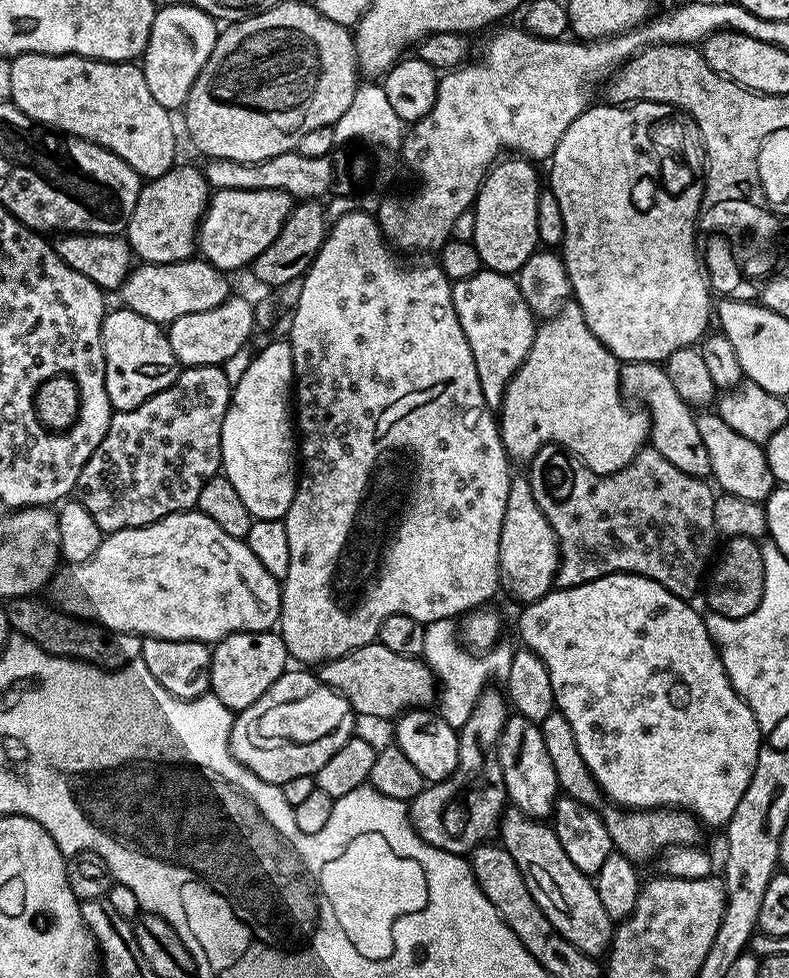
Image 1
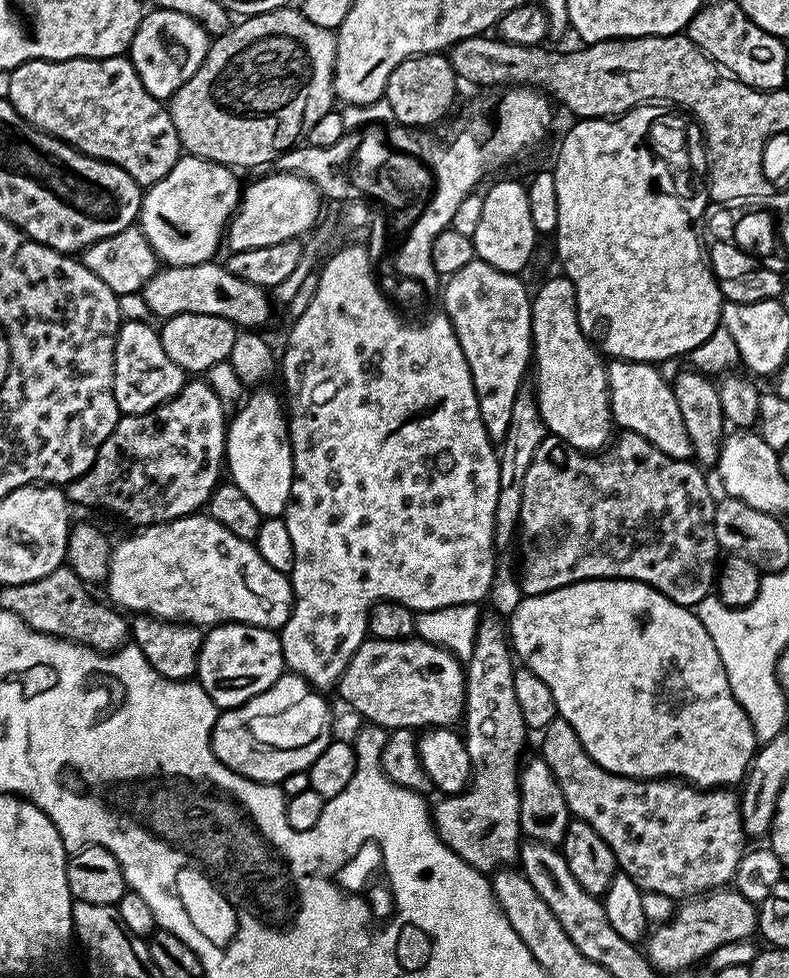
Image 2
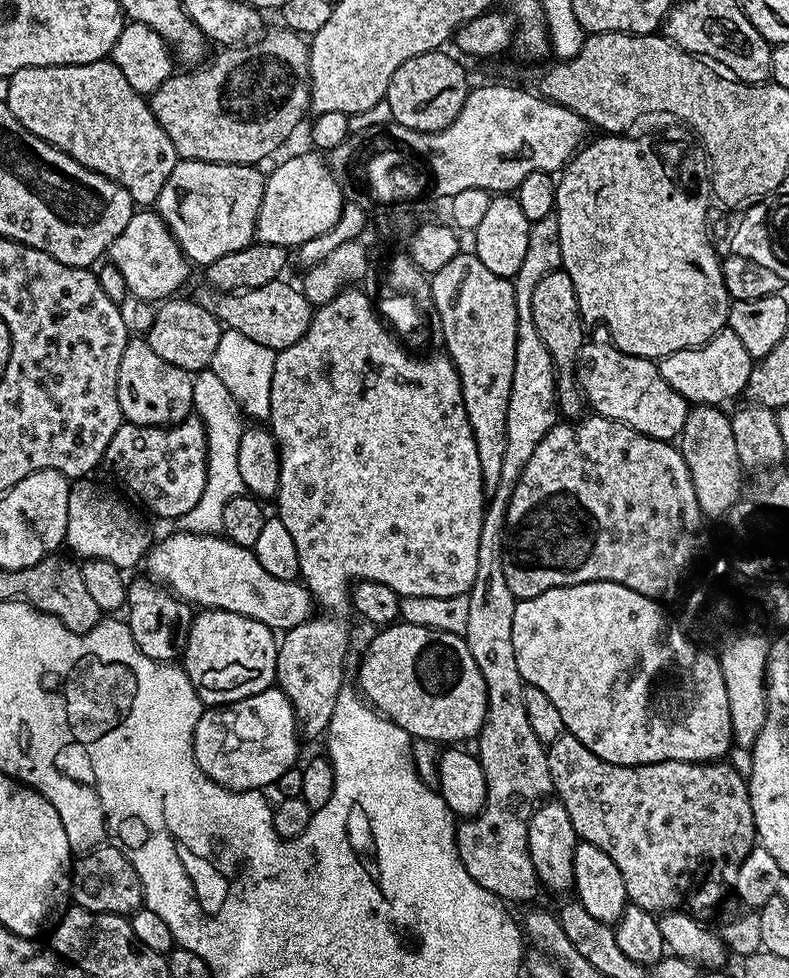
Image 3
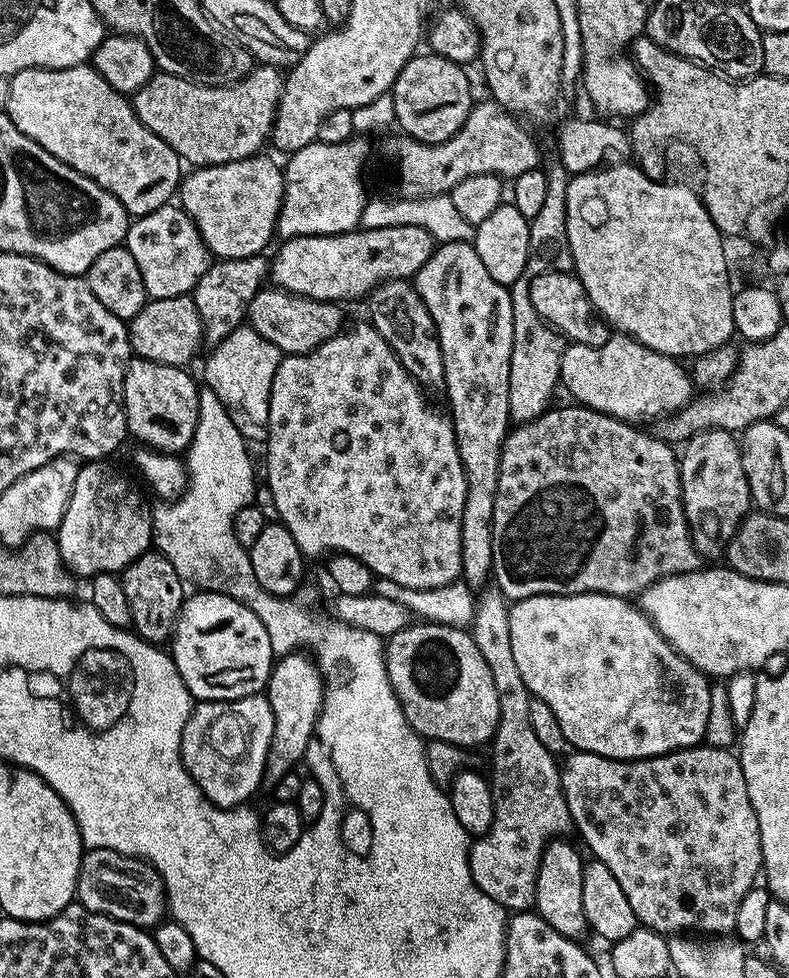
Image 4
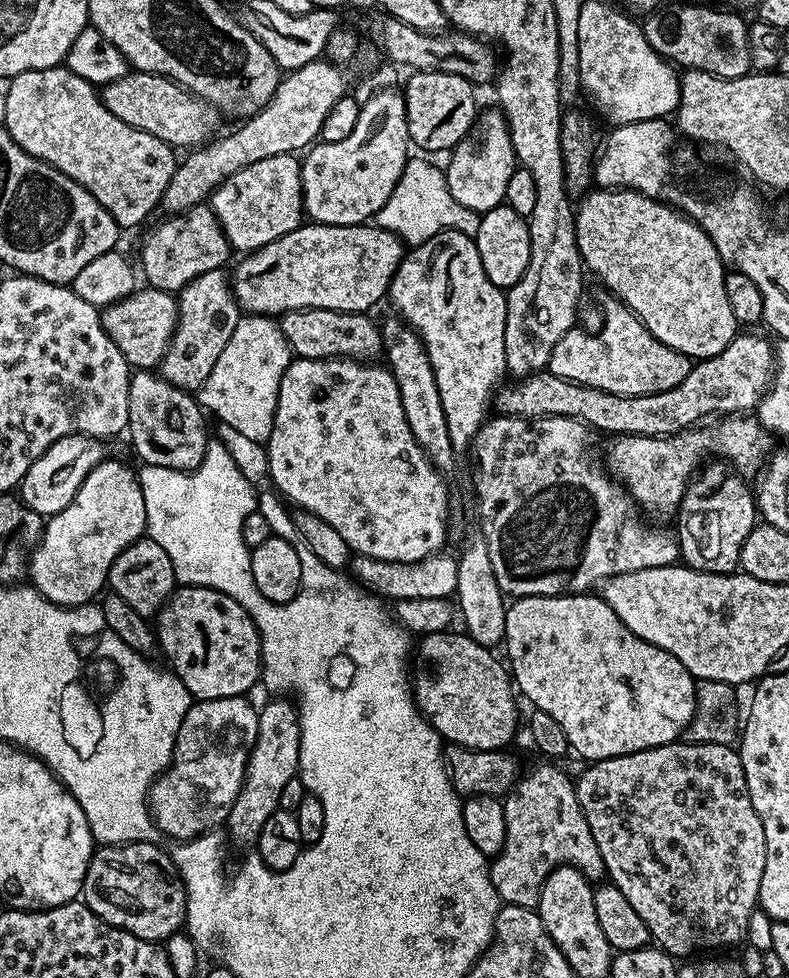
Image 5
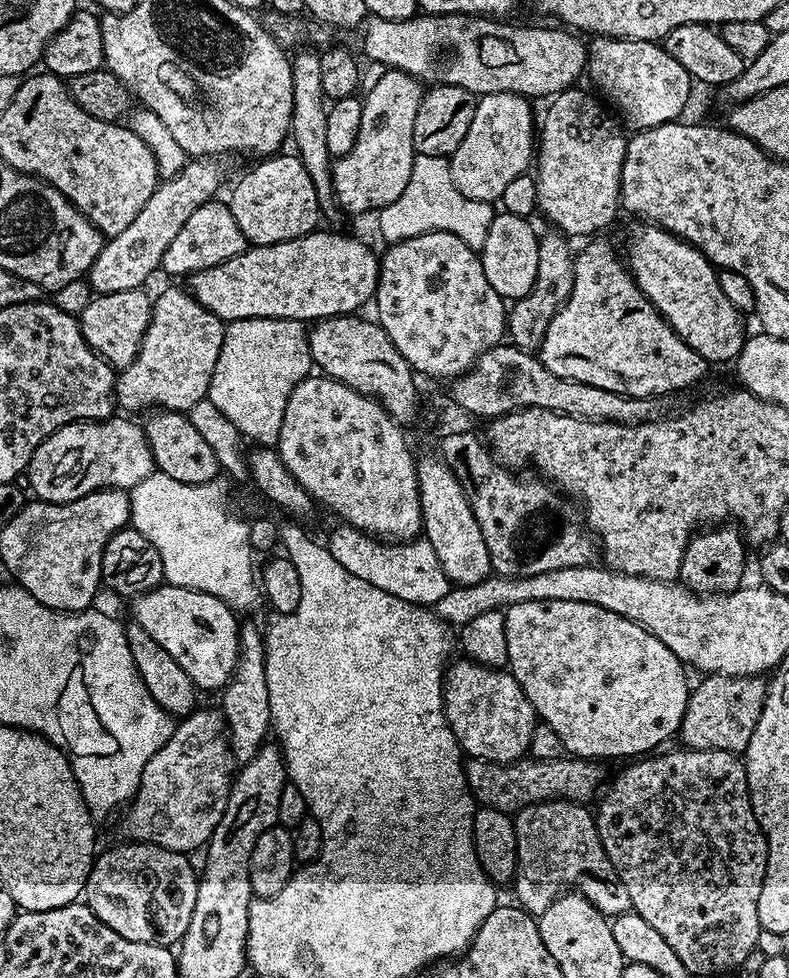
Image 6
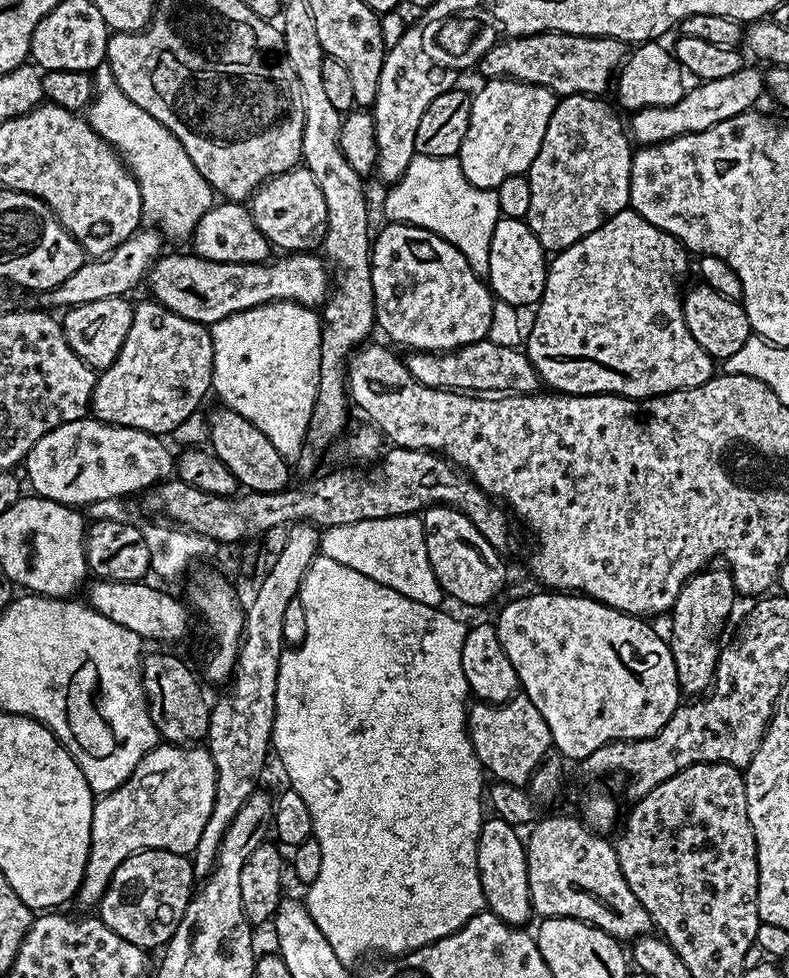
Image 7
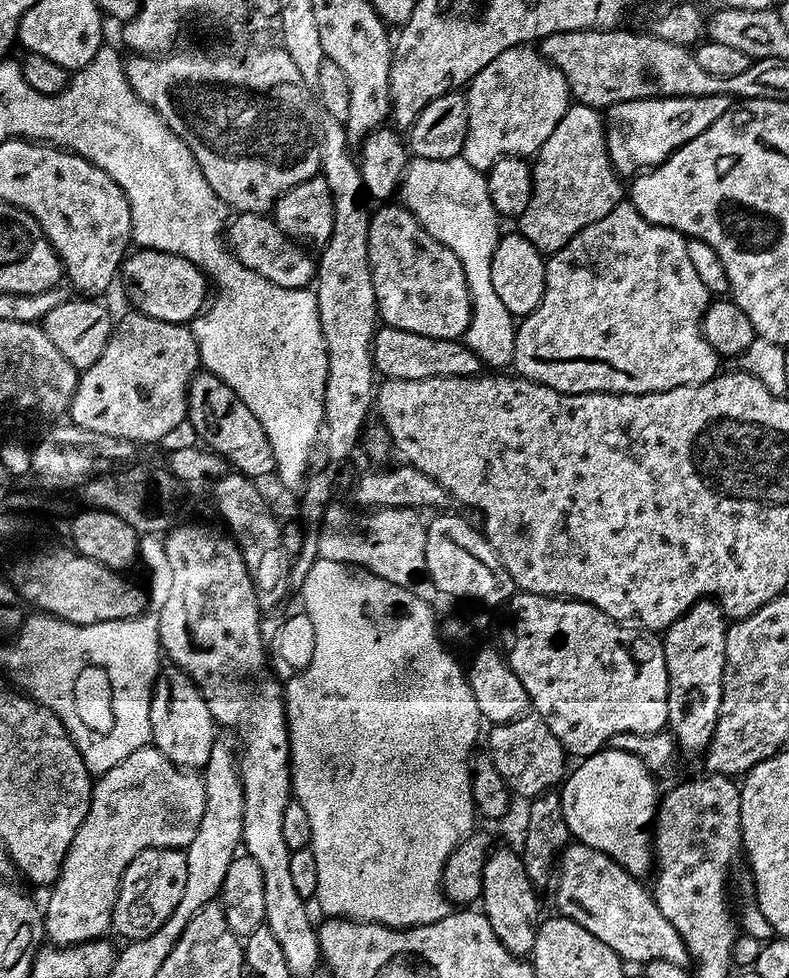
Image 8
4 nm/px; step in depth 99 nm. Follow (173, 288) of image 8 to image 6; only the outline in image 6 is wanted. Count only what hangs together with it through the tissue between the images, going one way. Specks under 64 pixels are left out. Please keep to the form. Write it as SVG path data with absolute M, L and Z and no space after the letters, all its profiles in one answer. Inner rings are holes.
M317 230L302 238L290 238L286 242L245 247L242 254L218 266L192 273L187 277L186 288L199 304L206 306L206 310L225 322L250 318L315 322L360 310L367 300L369 303L375 297L379 277L380 262L377 253L372 253L362 241L355 240L352 236L343 236L340 232Z

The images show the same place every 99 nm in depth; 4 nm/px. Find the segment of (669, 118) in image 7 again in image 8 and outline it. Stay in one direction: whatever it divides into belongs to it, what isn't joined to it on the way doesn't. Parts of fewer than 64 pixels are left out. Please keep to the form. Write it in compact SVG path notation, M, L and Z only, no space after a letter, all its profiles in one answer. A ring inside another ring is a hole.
M662 96L618 102L603 113L610 162L624 178L632 178L649 168L656 168L663 160L670 158L674 150L686 146L690 138L698 138L698 134L702 134L706 126L718 122L718 118L722 118L729 107L730 100L727 96Z

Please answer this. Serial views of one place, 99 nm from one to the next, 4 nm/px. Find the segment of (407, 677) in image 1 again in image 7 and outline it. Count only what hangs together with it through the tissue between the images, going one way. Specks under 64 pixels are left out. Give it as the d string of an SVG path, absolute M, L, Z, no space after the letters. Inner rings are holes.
M523 694L513 696L505 704L473 703L468 709L468 737L489 777L521 786L527 785L544 755L554 748L546 718L538 714L538 706Z

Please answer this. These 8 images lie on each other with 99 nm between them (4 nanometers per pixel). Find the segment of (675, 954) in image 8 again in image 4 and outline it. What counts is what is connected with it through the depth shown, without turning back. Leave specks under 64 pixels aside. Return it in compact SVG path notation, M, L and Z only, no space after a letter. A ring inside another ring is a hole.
M495 586L485 587L481 592L484 593L481 596L479 593L474 604L470 631L494 677L500 721L490 741L494 822L486 834L471 841L468 861L470 874L482 894L490 894L505 910L526 912L536 903L536 879L545 844L563 837L573 822L560 785L561 765L557 757L538 742L530 726L530 702L534 697L526 682L522 682L522 673L514 659L509 601Z

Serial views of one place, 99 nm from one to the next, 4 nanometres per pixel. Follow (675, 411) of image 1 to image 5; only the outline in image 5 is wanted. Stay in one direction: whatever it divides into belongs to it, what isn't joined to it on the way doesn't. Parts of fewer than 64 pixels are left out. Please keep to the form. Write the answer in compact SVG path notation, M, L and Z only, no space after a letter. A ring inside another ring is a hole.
M608 299L602 304L604 329L599 334L583 330L568 332L558 342L558 346L554 346L547 371L570 382L594 386L598 390L623 396L654 394L670 390L670 386L678 386L678 382L690 374L693 361L678 350L658 342L658 338L646 330L644 323L622 301Z

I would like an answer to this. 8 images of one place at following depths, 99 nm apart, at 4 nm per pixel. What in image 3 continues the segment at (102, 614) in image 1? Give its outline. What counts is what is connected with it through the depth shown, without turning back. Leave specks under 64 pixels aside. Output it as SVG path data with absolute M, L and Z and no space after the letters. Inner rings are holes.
M174 532L165 540L157 539L149 548L147 575L167 586L181 600L201 609L217 608L242 614L273 630L287 630L312 619L311 592L295 579L283 580L268 574L253 549L238 546L220 534Z

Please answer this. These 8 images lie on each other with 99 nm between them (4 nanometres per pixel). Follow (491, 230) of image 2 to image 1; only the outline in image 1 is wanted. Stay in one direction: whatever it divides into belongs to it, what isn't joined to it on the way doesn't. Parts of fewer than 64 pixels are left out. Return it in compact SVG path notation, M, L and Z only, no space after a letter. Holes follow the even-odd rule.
M501 158L492 165L484 181L480 184L480 193L476 195L476 203L474 205L474 234L472 235L472 243L475 244L478 254L480 255L480 263L485 269L493 272L507 272L509 274L519 273L520 267L531 258L532 253L538 248L538 198L542 191L542 176L536 173L537 165L527 158Z

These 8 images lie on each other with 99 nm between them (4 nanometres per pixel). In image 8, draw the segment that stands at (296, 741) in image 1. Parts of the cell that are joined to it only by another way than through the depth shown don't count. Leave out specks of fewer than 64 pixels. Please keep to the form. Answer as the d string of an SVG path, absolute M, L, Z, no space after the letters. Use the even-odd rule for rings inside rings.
M151 746L134 750L134 754L130 754L130 758L122 758L122 762L118 762L118 766L114 766L114 770L99 773L98 779L92 785L92 797L86 818L82 822L82 826L78 826L78 834L74 834L74 842L70 842L70 850L60 867L60 877L55 884L51 885L49 892L52 893L48 896L48 905L45 903L42 908L47 939L53 945L63 946L107 937L112 927L112 907L118 898L118 890L122 882L122 874L126 874L126 866L130 866L130 862L134 862L134 858L138 858L138 854L142 854L142 850L150 850L151 848L183 850L187 848L188 843L194 838L194 834L198 834L198 822L202 822L202 810L206 810L206 790L203 779L195 771L179 768L178 765L167 760L159 750Z

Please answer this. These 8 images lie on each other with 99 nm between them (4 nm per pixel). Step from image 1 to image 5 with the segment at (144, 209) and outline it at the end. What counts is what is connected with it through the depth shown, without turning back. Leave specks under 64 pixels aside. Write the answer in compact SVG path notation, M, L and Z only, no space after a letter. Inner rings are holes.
M292 154L262 158L262 162L254 162L254 166L246 166L246 170L238 170L238 174L226 178L226 182L222 182L212 191L210 207L218 218L229 245L235 251L236 248L240 254L258 251L262 246L282 238L282 234L290 234L290 230L300 227L305 219L300 160Z

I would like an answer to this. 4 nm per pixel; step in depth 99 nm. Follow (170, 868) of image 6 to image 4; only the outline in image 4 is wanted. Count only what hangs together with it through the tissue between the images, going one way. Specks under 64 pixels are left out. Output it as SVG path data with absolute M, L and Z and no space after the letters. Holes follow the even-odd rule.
M90 848L81 856L75 899L83 908L89 908L92 912L113 916L115 920L121 920L123 924L132 924L136 928L145 930L156 928L165 919L168 906L168 895L164 892L164 879L151 864L147 864L138 856L127 856L109 848Z

